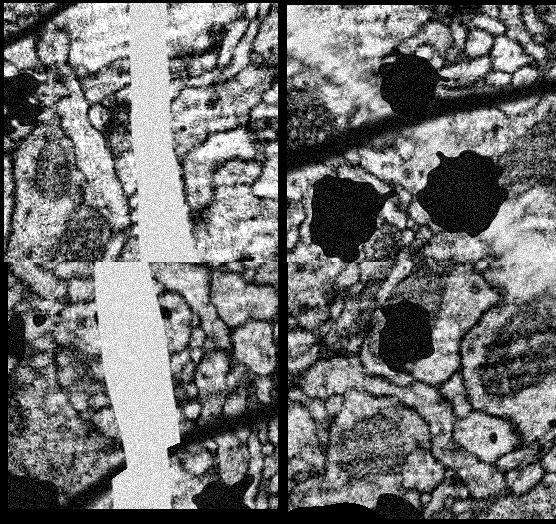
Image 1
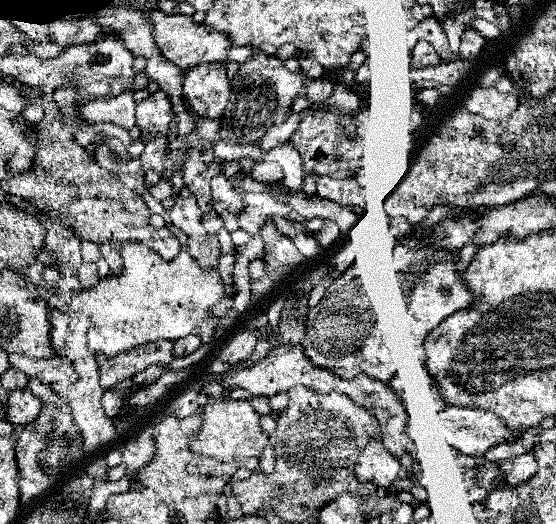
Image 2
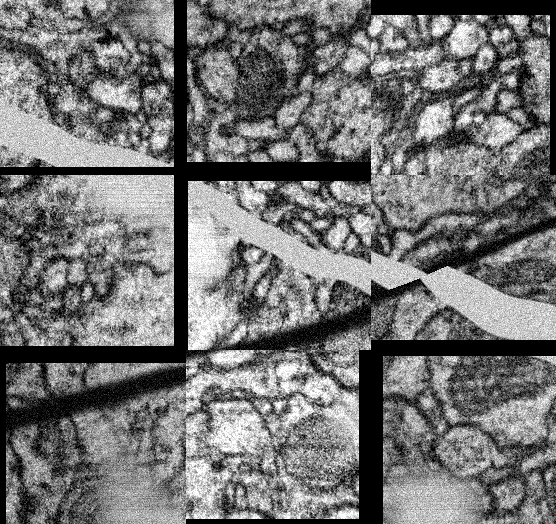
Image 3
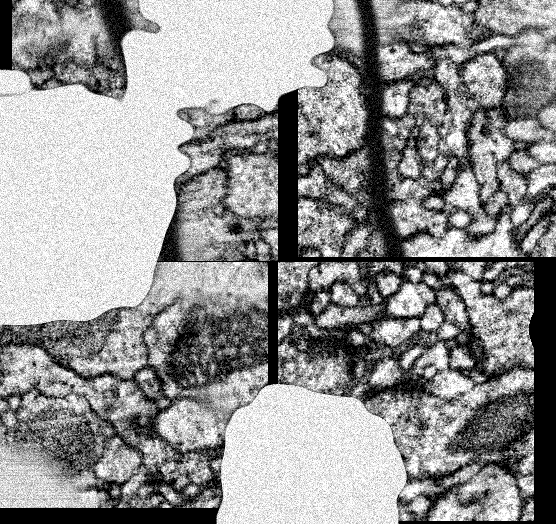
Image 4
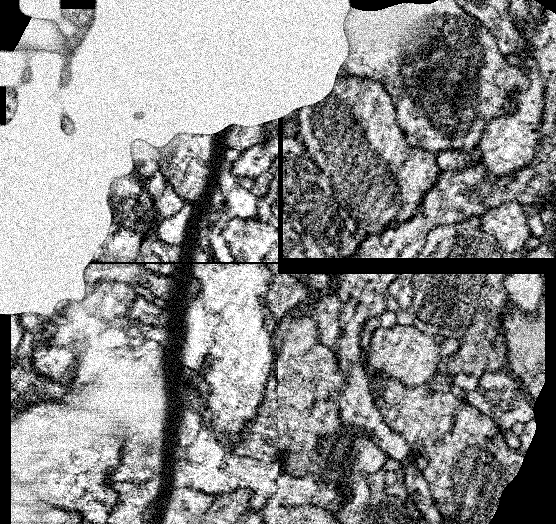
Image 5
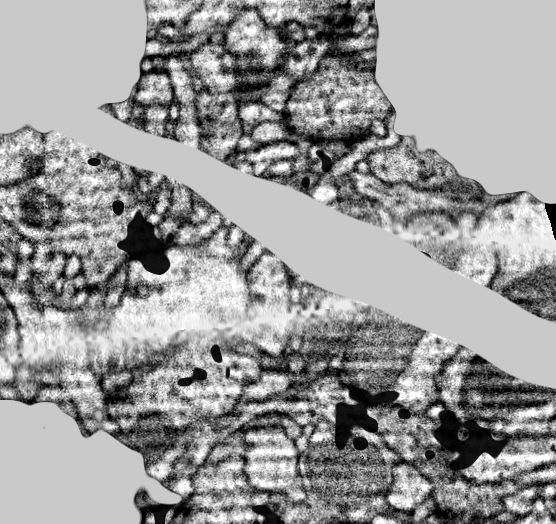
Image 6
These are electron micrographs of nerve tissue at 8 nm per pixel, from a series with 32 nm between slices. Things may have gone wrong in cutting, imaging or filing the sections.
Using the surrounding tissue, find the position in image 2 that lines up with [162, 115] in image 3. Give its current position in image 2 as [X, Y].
[155, 130]

